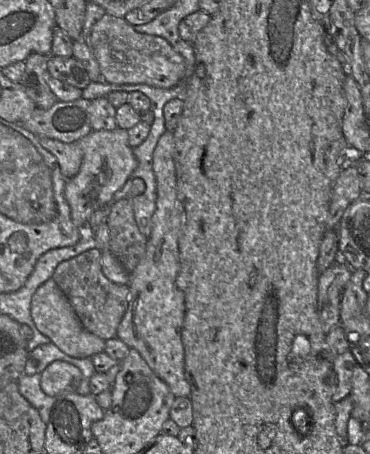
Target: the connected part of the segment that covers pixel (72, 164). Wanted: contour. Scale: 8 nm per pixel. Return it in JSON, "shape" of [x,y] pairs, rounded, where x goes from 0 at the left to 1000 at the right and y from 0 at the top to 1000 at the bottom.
{"shape":[[[105,302],[105,315],[151,346],[165,381],[181,396],[214,379],[224,335],[211,315],[173,315],[130,302]]]}

